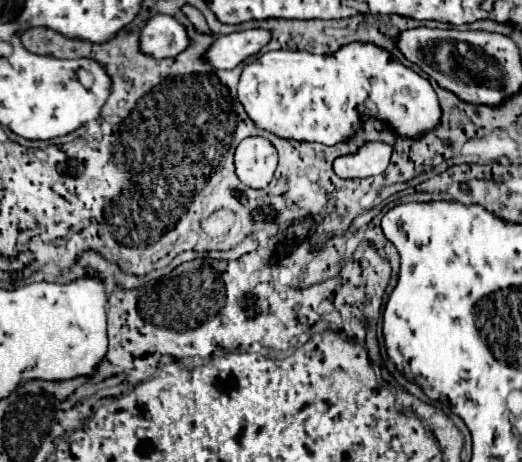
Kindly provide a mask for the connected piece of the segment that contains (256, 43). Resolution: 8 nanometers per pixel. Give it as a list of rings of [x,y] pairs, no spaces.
[[[250,29],[238,31],[224,37],[218,37],[208,49],[206,57],[218,69],[234,69],[248,57],[256,55],[266,43],[270,43],[272,33],[268,29]]]

